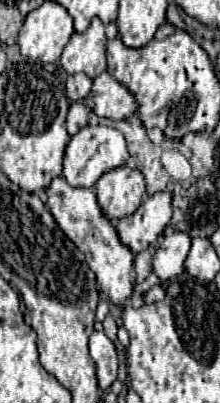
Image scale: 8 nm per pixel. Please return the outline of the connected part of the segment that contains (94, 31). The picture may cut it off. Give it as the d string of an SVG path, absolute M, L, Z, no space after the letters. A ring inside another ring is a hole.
M94 18L90 28L84 32L84 34L72 34L70 42L66 44L64 52L62 52L62 58L60 58L60 66L68 72L68 74L78 74L78 72L84 72L88 74L92 80L106 70L106 36L102 34L104 32L104 24Z

